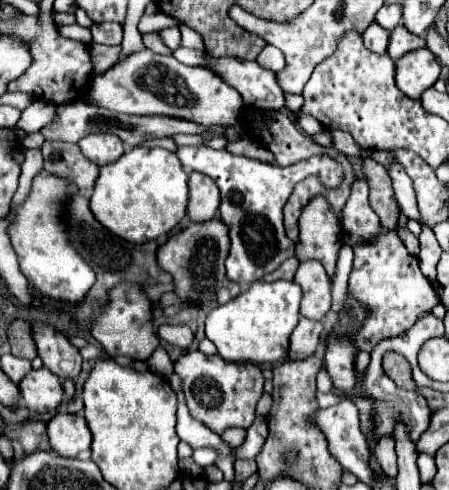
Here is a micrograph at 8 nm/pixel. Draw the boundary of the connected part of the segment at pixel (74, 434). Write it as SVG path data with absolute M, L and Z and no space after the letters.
M56 413L48 421L48 437L52 449L62 457L76 457L78 453L90 449L92 443L86 419L72 413Z

